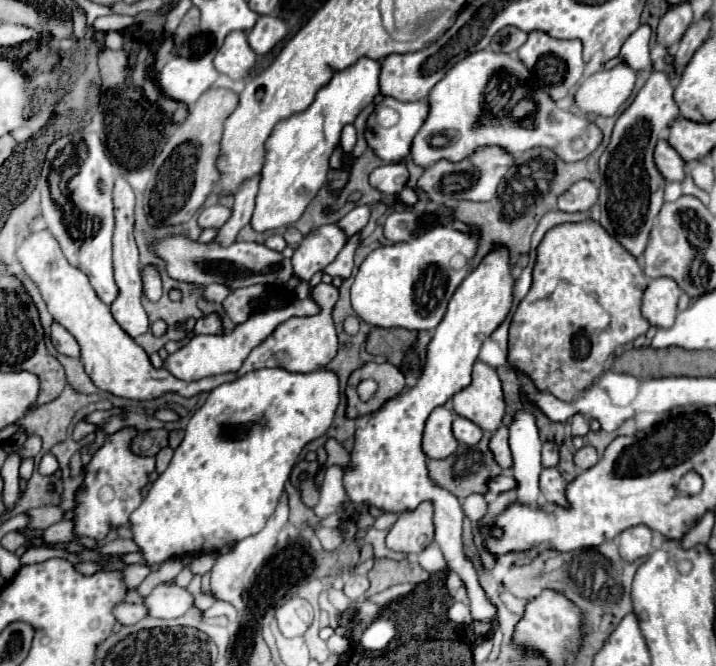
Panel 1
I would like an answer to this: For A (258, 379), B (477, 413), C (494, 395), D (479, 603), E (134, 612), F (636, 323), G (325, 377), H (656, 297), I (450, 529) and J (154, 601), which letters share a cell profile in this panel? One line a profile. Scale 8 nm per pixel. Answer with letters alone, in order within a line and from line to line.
A G
B C
D I
E
F
H
J

